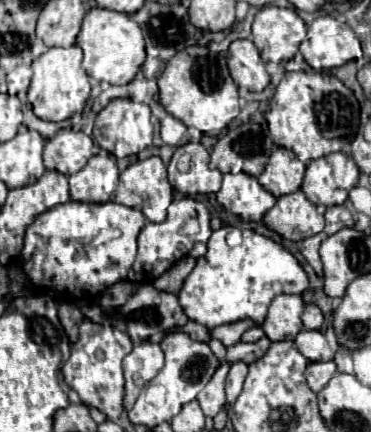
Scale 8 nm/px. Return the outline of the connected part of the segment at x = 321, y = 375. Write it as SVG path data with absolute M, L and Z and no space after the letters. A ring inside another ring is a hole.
M318 361L318 363L308 363L306 367L306 379L308 385L314 393L318 393L336 373L336 363L334 361Z

